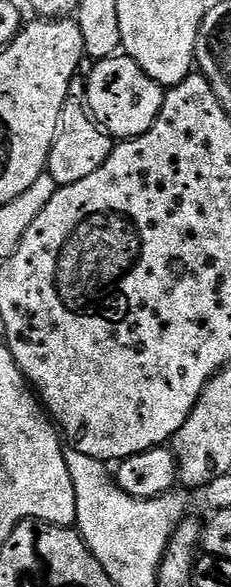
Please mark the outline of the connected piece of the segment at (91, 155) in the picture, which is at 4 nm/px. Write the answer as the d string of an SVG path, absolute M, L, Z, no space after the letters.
M75 77L68 89L64 109L60 113L58 136L54 138L54 144L46 162L46 171L56 180L59 187L71 187L76 185L76 181L84 181L84 177L96 173L96 169L100 169L100 165L108 161L115 146L115 140L103 127L98 126L98 122L90 113L90 106L86 104L85 78Z

